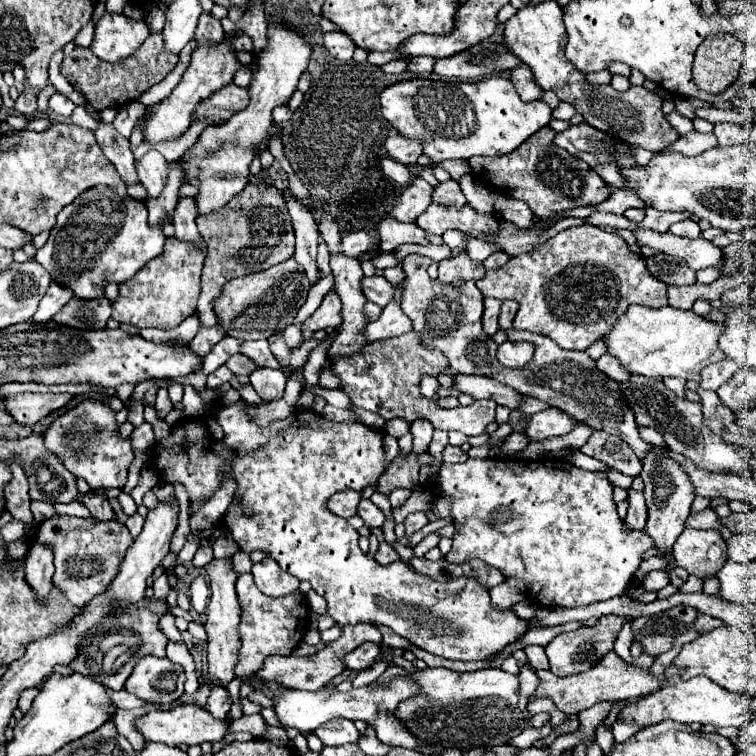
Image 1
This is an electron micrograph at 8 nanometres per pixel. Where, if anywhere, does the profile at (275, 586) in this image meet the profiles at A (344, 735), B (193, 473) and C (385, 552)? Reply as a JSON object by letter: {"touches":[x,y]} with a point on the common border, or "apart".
{"A":"apart","B":{"touches":[283,570]},"C":"apart"}

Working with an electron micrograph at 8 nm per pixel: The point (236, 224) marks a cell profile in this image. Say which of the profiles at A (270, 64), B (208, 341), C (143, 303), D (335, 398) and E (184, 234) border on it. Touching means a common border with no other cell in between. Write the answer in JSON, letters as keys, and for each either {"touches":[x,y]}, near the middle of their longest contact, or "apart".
{"A":{"touches":[226,204]},"B":{"touches":[209,326]},"C":{"touches":[200,280]},"D":"apart","E":{"touches":[201,235]}}

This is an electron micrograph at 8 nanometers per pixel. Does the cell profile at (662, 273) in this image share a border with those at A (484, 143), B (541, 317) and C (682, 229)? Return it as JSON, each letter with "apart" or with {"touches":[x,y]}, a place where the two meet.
{"A":"apart","B":{"touches":[653,275]},"C":"apart"}

